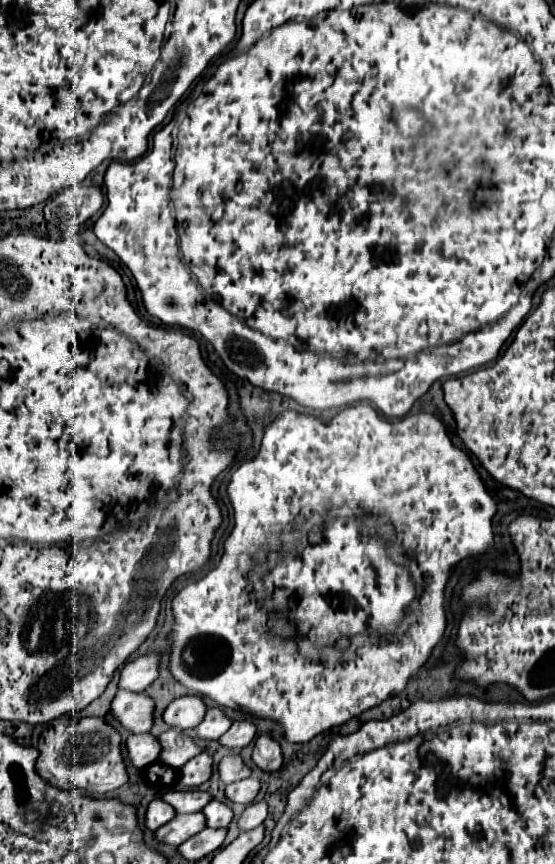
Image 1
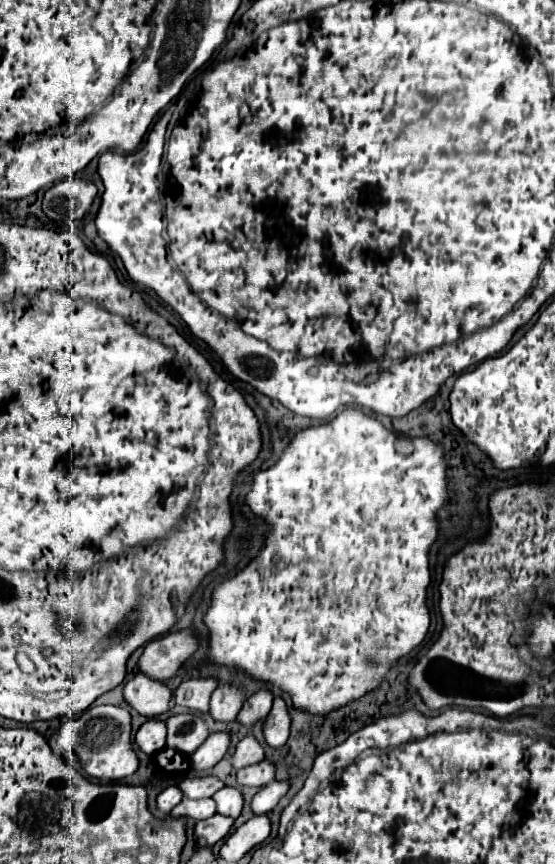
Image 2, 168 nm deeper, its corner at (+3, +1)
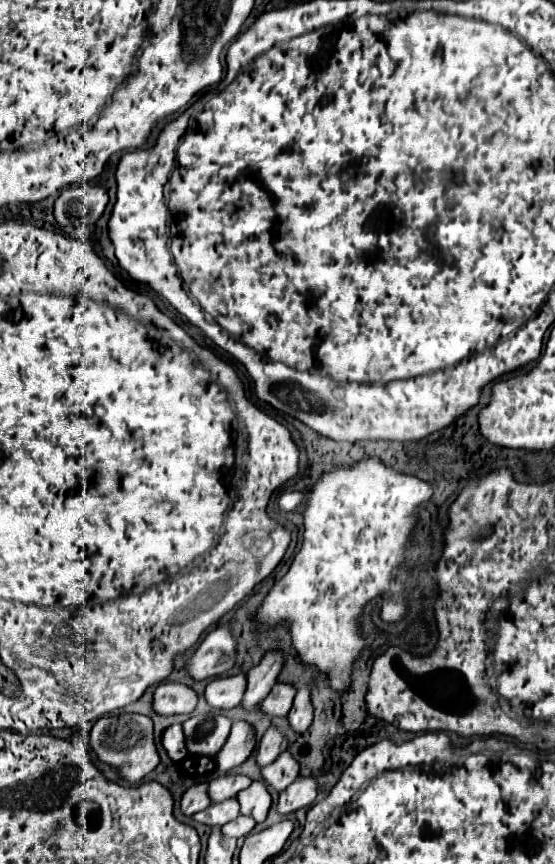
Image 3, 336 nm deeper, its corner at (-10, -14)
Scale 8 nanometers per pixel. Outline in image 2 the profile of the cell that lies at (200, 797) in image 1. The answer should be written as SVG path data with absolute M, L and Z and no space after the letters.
M200 775L200 777L192 777L192 779L186 777L184 781L180 781L180 789L184 791L184 795L188 799L212 797L222 787L224 787L224 781L214 775Z

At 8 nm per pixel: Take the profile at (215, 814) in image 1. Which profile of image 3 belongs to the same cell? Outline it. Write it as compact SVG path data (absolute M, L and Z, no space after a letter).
M253 782L247 790L239 792L237 802L243 816L251 816L255 822L263 822L271 806L271 796L263 782Z

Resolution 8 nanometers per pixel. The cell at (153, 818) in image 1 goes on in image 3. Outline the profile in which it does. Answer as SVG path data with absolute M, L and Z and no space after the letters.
M197 784L197 786L191 786L183 794L183 798L181 798L181 812L185 816L193 816L195 812L205 810L209 804L211 804L211 800L207 796L207 784Z

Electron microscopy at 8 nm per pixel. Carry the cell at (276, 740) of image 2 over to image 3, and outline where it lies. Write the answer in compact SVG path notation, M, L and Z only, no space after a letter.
M301 688L301 690L297 692L295 702L293 702L293 708L291 708L287 720L289 720L289 726L291 726L297 734L307 732L307 728L311 726L313 708L311 708L311 700L309 700L309 690L307 690L307 688Z

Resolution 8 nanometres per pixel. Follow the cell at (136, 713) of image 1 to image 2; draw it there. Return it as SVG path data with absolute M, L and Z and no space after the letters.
M138 673L124 687L124 699L144 717L154 719L170 709L172 691L162 681L148 677L146 673Z

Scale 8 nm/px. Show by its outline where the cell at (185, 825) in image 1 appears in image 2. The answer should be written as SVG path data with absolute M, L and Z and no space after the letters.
M184 797L182 803L178 803L172 809L172 817L192 817L196 821L200 819L208 819L216 813L216 803L214 799L198 799L198 801L190 801Z

